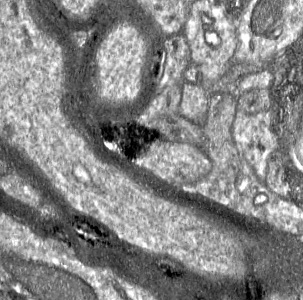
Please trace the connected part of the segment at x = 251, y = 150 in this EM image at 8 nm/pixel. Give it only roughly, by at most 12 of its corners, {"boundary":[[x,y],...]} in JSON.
{"boundary":[[273,108],[237,109],[233,142],[263,183],[270,157],[286,148]]}

